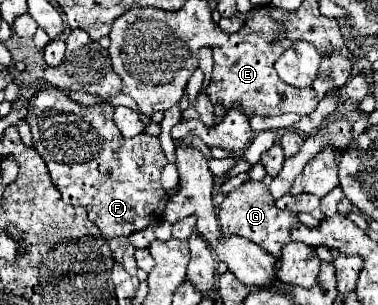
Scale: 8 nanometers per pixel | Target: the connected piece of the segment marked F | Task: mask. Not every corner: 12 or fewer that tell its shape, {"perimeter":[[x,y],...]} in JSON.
{"perimeter":[[61,90],[29,102],[33,148],[105,240],[163,220],[157,136]]}

